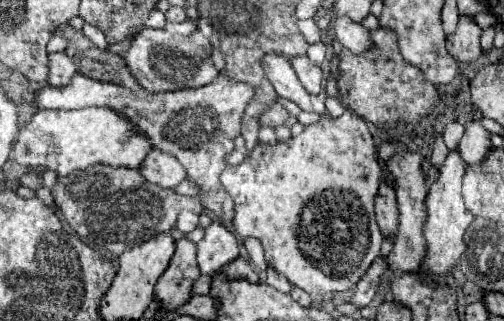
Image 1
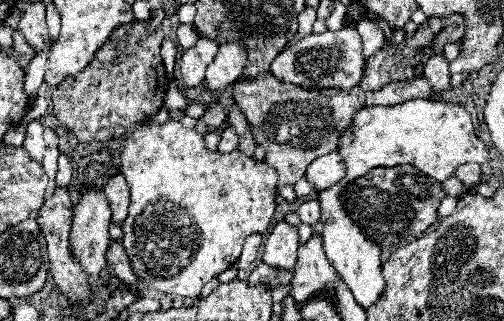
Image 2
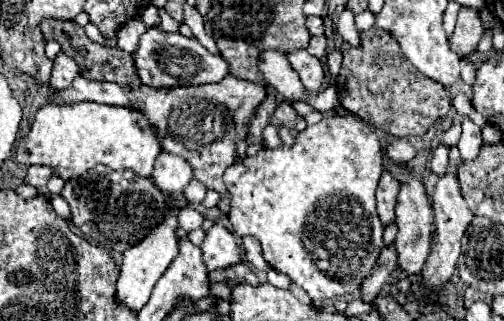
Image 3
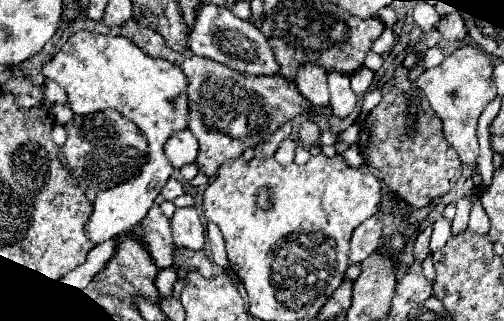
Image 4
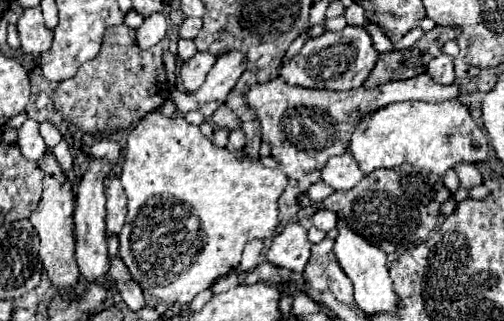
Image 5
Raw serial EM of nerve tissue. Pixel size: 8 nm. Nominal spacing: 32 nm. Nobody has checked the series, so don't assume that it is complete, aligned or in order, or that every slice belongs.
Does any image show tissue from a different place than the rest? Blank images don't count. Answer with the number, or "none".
none

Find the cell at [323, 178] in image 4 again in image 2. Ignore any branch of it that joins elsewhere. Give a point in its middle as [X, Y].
[190, 211]

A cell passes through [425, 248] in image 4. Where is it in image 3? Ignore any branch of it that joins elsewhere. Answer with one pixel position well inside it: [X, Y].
[440, 160]

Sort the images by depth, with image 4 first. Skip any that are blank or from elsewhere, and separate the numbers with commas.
4, 2, 3, 5, 1

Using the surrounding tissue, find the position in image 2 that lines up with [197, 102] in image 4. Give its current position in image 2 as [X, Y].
[331, 129]

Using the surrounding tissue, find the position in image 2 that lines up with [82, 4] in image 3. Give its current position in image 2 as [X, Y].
[420, 3]

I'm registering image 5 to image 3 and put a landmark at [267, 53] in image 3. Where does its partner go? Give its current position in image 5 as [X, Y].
[238, 53]

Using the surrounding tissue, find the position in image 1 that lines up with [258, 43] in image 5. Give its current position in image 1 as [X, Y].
[248, 45]

